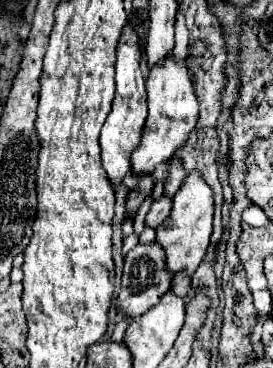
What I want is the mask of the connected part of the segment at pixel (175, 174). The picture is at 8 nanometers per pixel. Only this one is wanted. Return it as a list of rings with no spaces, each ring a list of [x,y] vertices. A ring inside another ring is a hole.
[[[173,158],[173,160],[169,162],[169,178],[167,178],[167,182],[165,182],[165,196],[173,198],[175,192],[179,190],[179,186],[181,186],[181,182],[183,182],[185,176],[187,176],[187,172],[185,172],[181,160],[179,160],[179,158]]]

